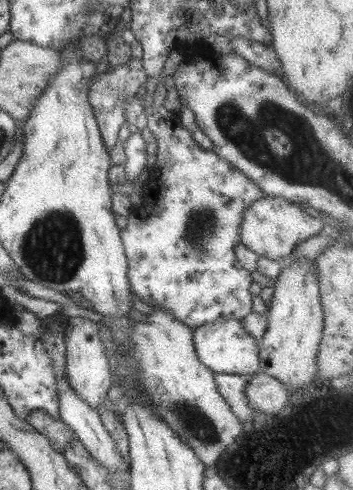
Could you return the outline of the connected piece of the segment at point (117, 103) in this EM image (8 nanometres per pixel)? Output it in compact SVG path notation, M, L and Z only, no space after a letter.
M130 58L124 65L111 67L107 73L95 74L91 78L90 87L87 95L87 103L93 110L93 116L98 124L100 136L107 150L115 146L117 142L117 131L121 125L125 124L123 117L123 106L127 104L129 98L136 94L139 87L144 87L147 76L142 68L142 60Z

